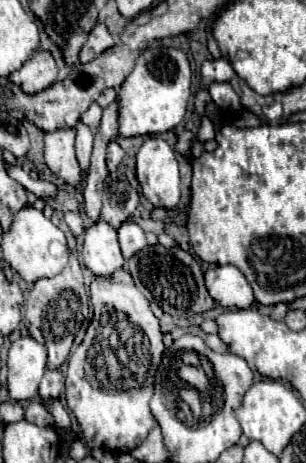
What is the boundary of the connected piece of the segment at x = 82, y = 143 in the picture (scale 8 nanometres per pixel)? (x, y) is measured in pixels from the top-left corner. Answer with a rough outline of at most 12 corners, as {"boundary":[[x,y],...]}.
{"boundary":[[76,124],[76,158],[86,182],[94,134]]}

